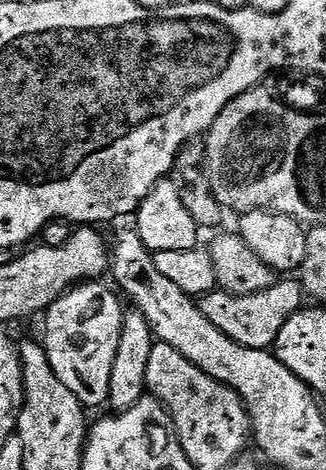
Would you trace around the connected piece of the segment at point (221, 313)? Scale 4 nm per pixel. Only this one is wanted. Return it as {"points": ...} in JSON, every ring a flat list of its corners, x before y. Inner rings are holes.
{"points":[[280,279,268,291,260,291,256,295,232,295,215,291,201,298,200,304,204,315,228,339,240,343,249,349,270,349,274,341,284,331,284,323,292,319,304,305,304,290,297,280]]}

